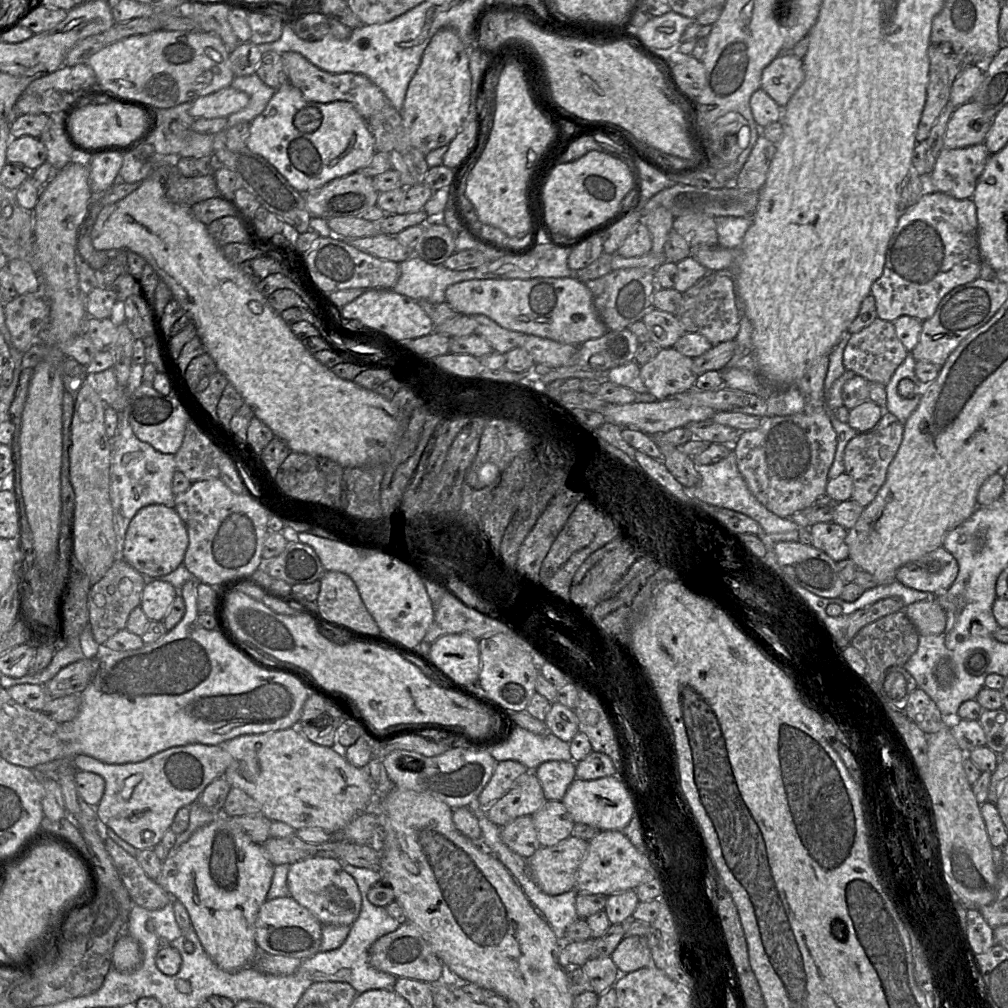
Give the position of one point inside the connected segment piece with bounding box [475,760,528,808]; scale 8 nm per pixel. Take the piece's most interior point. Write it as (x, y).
(505, 773)

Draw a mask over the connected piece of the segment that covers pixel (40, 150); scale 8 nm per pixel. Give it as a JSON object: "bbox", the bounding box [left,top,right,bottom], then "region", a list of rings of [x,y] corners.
{"bbox":[6,136,47,172],"region":[[[32,136],[11,138],[6,159],[8,163],[18,164],[33,172],[47,160],[46,147],[39,138]]]}

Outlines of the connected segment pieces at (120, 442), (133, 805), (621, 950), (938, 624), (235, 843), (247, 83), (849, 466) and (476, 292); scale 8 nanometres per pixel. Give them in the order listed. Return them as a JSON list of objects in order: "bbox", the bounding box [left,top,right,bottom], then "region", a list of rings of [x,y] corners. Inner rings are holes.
[{"bbox":[109,413,176,557],"region":[[[118,413],[118,425],[111,439],[109,496],[113,511],[113,525],[118,555],[122,557],[125,534],[134,515],[142,507],[152,504],[173,505],[172,479],[176,471],[175,457],[163,454],[139,440],[126,416]]]},{"bbox":[73,743,230,850],"region":[[[201,743],[174,746],[135,763],[108,764],[84,754],[73,758],[77,770],[96,773],[105,780],[104,794],[95,807],[100,823],[138,850],[161,843],[177,811],[197,802],[208,784],[224,776],[230,762],[230,754],[221,745]]]},{"bbox":[610,936,653,973],"region":[[[645,936],[624,937],[610,957],[622,973],[629,973],[653,965]]]},{"bbox":[904,599,946,636],"region":[[[936,599],[912,603],[904,611],[921,636],[939,635],[945,630],[946,614]]]},{"bbox":[155,814,275,972],"region":[[[219,814],[214,821],[198,828],[177,850],[170,850],[170,856],[163,861],[161,873],[155,878],[155,881],[172,896],[173,900],[179,900],[185,906],[190,916],[192,926],[205,952],[212,961],[224,971],[236,972],[242,968],[250,966],[259,952],[255,941],[255,922],[260,907],[267,900],[266,896],[271,885],[275,865],[266,857],[261,844],[251,841],[251,839],[243,833],[239,827],[230,820],[230,818],[231,817]]]},{"bbox":[226,73,276,129],"region":[[[256,73],[246,76],[234,76],[230,86],[247,93],[249,103],[242,110],[227,117],[226,129],[241,122],[250,123],[264,111],[276,91],[274,88],[266,85]]]},{"bbox":[844,411,904,507],"region":[[[884,411],[880,421],[871,430],[857,433],[846,445],[844,451],[845,473],[853,481],[851,500],[866,507],[876,497],[886,480],[887,470],[894,459],[904,433],[903,424],[889,411]]]},{"bbox":[445,276,608,345],"region":[[[575,276],[530,279],[471,279],[450,285],[445,300],[457,313],[483,314],[501,327],[561,344],[581,345],[608,331],[587,285]]]}]

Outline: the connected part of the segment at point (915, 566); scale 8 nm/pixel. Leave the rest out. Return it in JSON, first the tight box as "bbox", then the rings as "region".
{"bbox":[895,546,958,594],"region":[[[940,546],[899,568],[895,579],[904,586],[918,591],[942,594],[953,584],[958,571],[956,559]]]}

